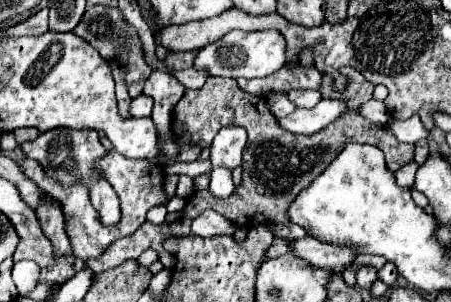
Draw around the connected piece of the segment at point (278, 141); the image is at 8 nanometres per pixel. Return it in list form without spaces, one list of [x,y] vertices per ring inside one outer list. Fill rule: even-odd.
[[[342,68],[340,74],[344,74],[348,78],[348,86],[346,90],[336,92],[332,88],[332,76],[330,74],[322,74],[322,84],[320,84],[320,93],[323,99],[343,99],[346,101],[346,111],[333,123],[329,124],[326,130],[320,130],[312,136],[294,136],[288,134],[284,128],[280,128],[276,124],[274,114],[268,110],[266,100],[254,94],[248,94],[244,90],[240,90],[240,86],[236,84],[236,80],[232,78],[208,78],[206,84],[200,90],[186,90],[184,96],[180,99],[174,114],[174,132],[178,138],[182,138],[184,142],[190,144],[198,144],[198,146],[210,146],[212,138],[216,136],[218,128],[222,126],[244,126],[248,132],[248,148],[246,148],[246,174],[242,170],[242,184],[234,188],[234,192],[228,198],[216,198],[212,196],[212,192],[200,190],[198,194],[192,194],[186,202],[186,206],[178,212],[168,213],[164,224],[156,226],[150,222],[144,222],[136,234],[128,236],[128,238],[120,238],[114,244],[110,244],[106,248],[106,252],[102,254],[102,258],[96,260],[88,260],[88,266],[96,270],[96,274],[102,274],[104,270],[116,268],[126,260],[136,260],[144,250],[152,248],[156,250],[160,262],[164,269],[172,269],[176,264],[176,259],[170,253],[162,248],[162,242],[168,234],[188,234],[190,232],[190,224],[196,216],[200,216],[204,210],[216,210],[218,214],[222,214],[224,218],[228,218],[230,222],[234,222],[240,228],[254,228],[256,222],[288,222],[286,218],[286,210],[290,206],[290,202],[300,194],[302,188],[306,188],[340,152],[348,142],[358,142],[358,144],[374,144],[378,146],[384,154],[386,154],[386,162],[388,168],[392,172],[400,170],[404,164],[414,160],[414,146],[412,144],[402,144],[396,140],[396,136],[392,132],[388,132],[386,126],[374,124],[370,120],[366,120],[364,116],[360,116],[359,109],[364,102],[368,102],[373,96],[375,85],[370,84],[360,72],[356,72],[354,68]]]

